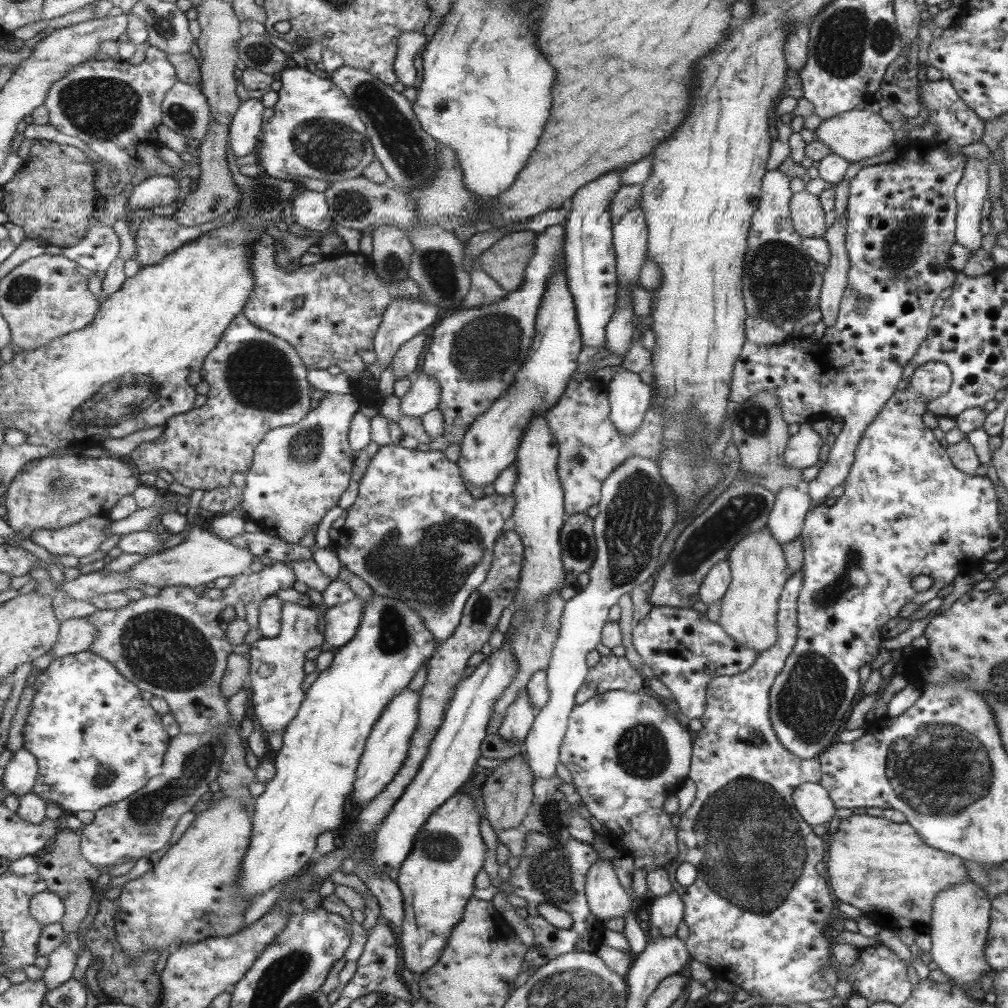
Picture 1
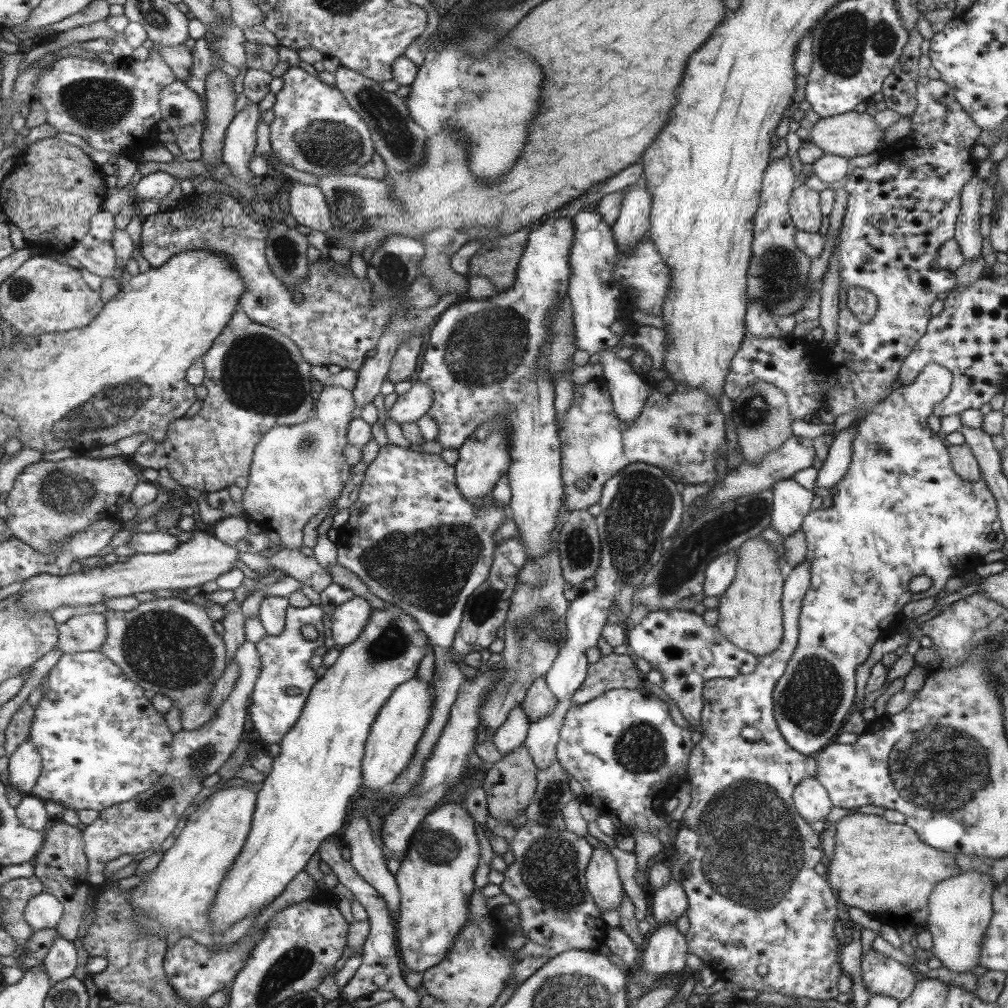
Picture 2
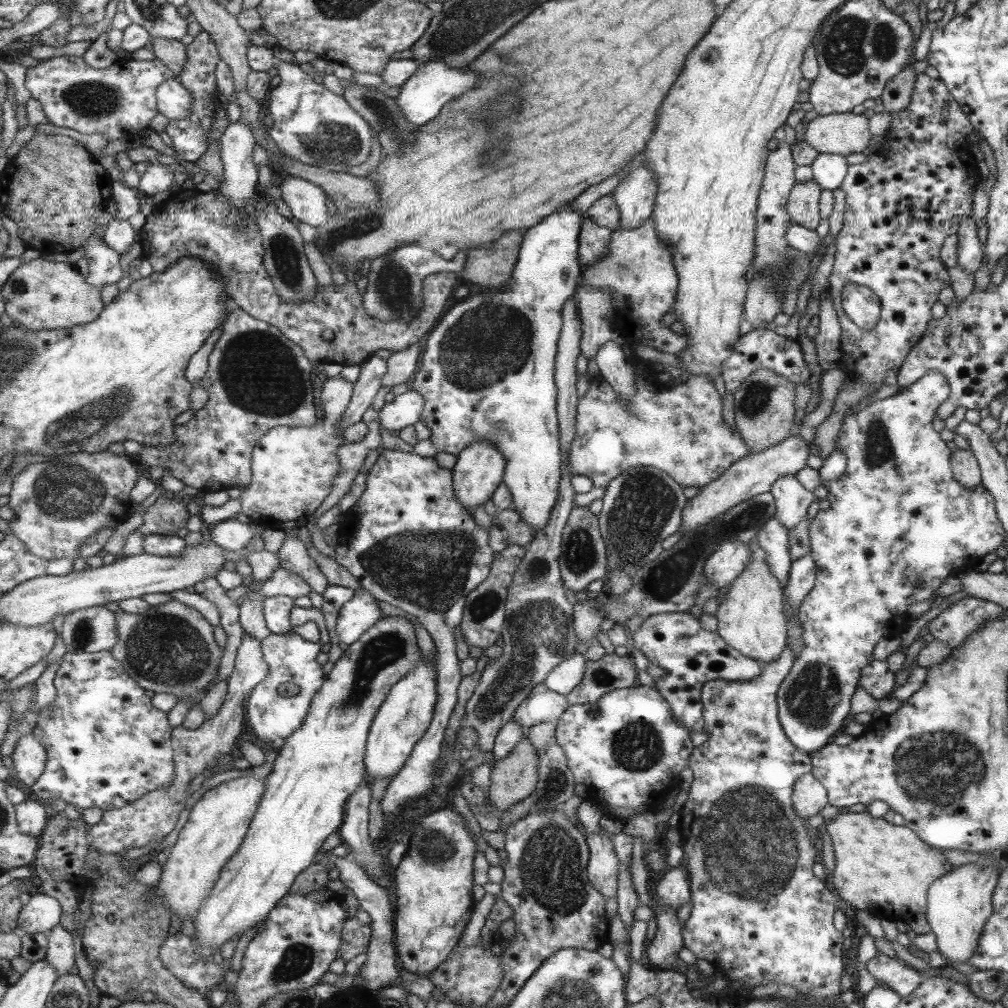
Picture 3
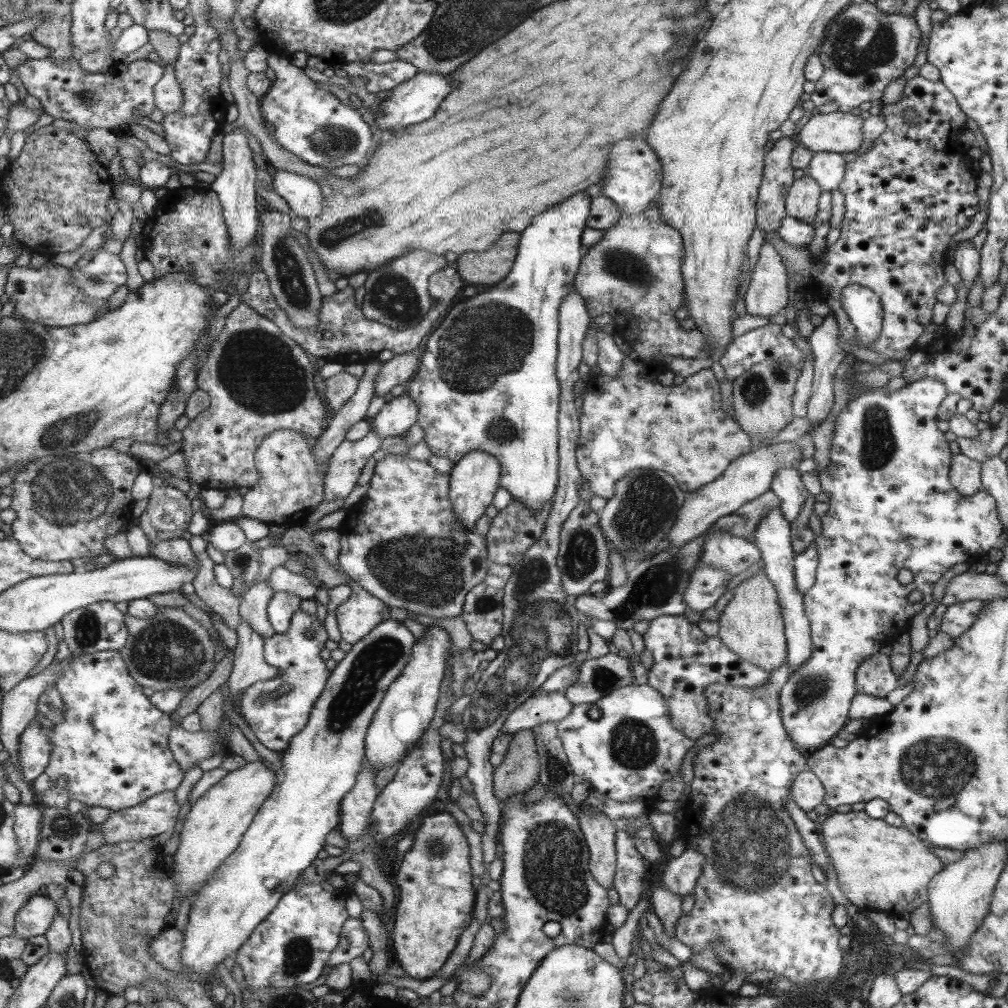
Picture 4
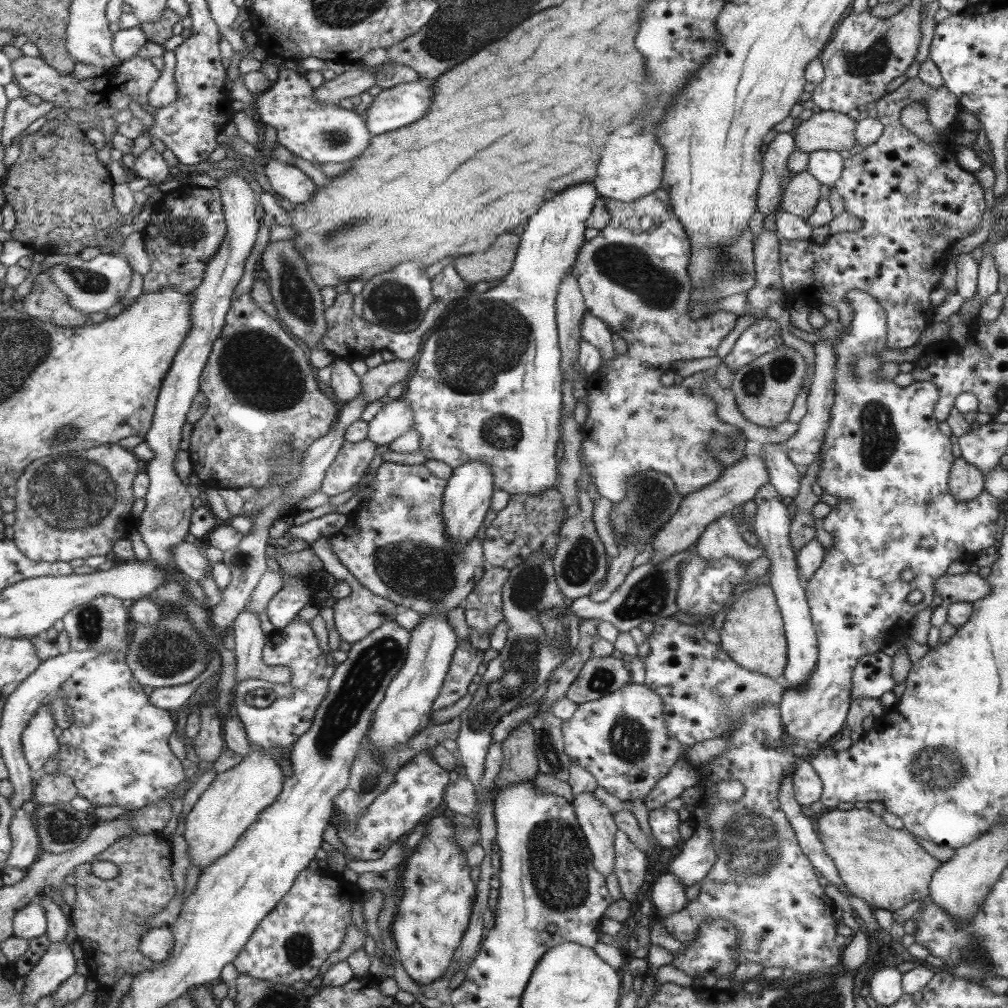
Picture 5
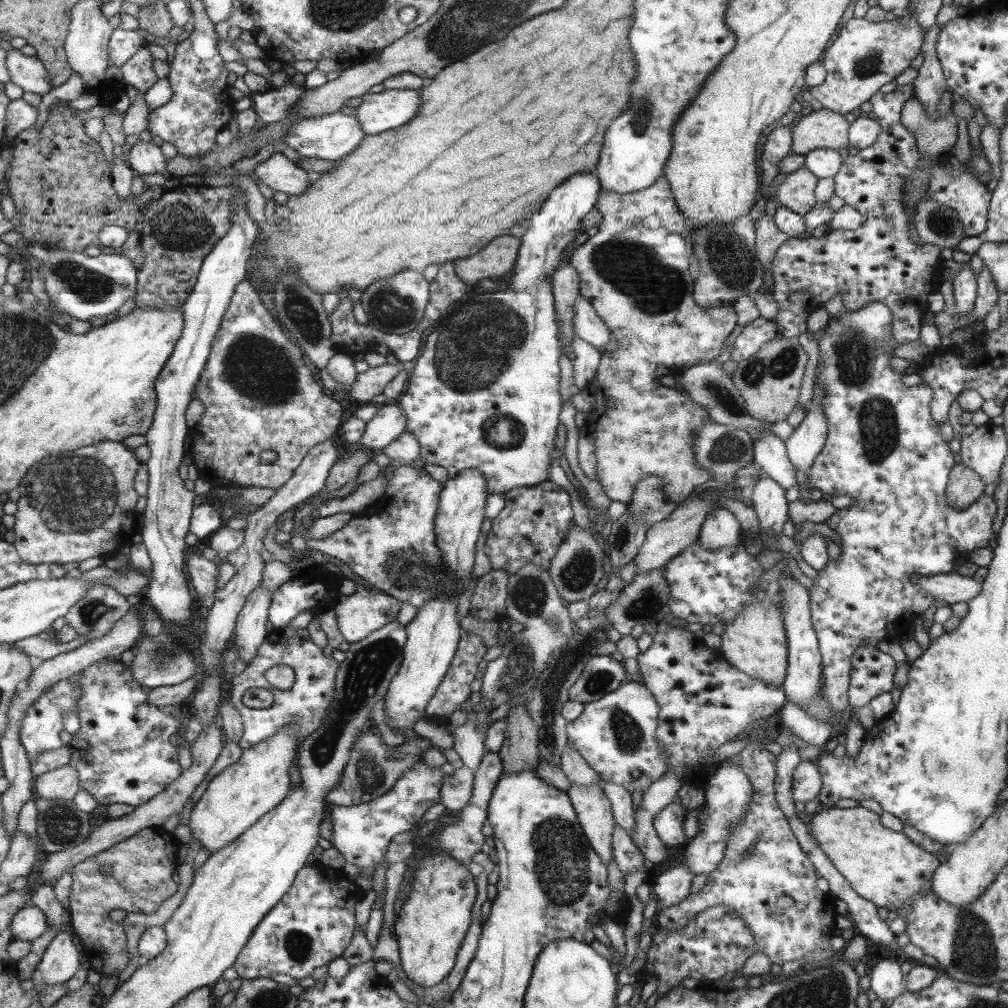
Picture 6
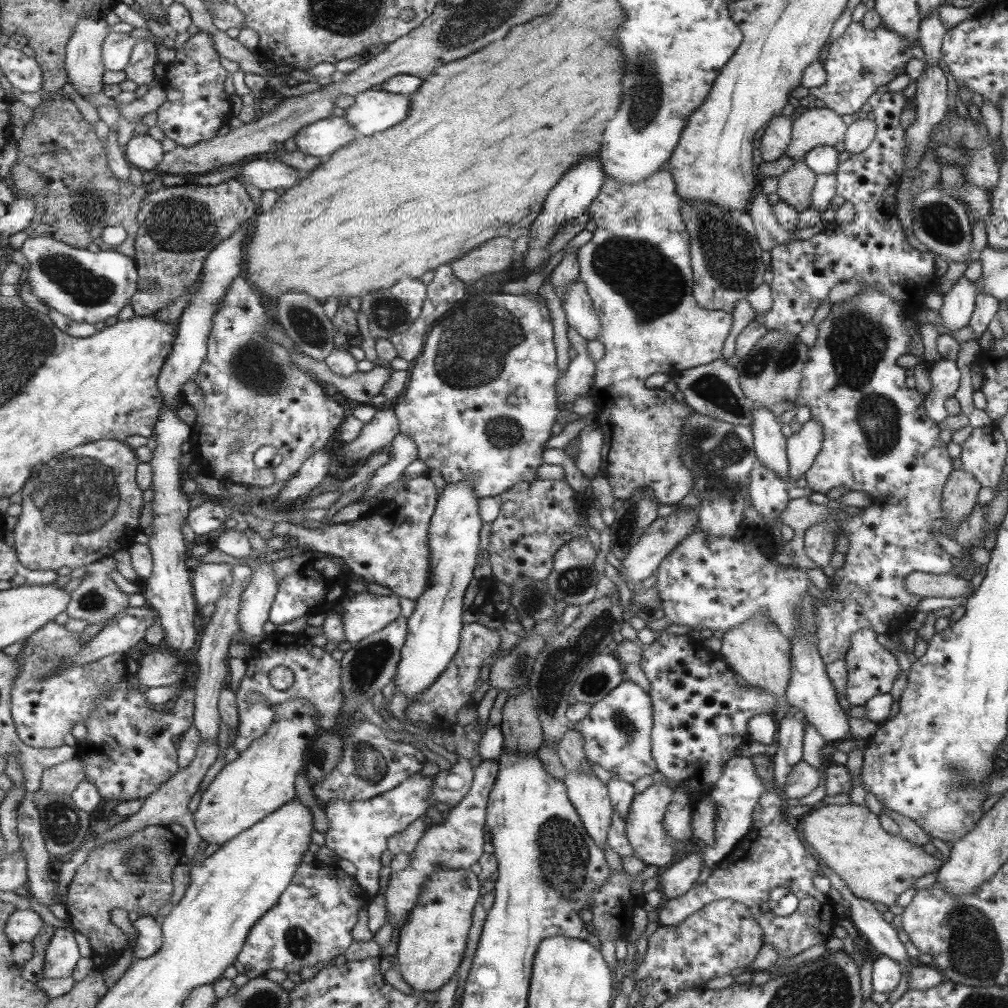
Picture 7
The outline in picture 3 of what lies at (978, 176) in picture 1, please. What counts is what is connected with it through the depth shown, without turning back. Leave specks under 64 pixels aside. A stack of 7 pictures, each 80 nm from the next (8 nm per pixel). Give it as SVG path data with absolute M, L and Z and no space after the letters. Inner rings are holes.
M971 213L964 214L959 218L957 226L957 266L967 273L973 273L981 264L984 248L977 238L977 230Z

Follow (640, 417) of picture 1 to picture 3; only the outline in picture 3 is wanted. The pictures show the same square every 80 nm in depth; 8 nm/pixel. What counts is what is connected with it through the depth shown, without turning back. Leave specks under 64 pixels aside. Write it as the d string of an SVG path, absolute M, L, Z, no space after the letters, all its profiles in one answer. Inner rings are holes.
M606 342L594 356L596 368L594 369L607 381L620 398L628 398L635 392L635 368L623 354L620 345Z

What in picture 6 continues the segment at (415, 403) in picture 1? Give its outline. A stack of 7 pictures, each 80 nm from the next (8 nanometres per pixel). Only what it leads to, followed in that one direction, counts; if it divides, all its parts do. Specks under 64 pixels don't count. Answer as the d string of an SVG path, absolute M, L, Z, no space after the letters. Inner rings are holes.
M382 404L374 416L366 422L359 439L360 448L383 449L405 431L406 416L396 405Z

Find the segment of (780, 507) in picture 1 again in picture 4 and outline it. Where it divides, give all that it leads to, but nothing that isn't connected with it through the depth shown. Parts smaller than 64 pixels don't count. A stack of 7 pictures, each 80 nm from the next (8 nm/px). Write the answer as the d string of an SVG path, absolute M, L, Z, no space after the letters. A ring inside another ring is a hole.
M778 468L769 491L779 498L778 509L784 519L793 522L810 494L806 491L804 476L797 468Z

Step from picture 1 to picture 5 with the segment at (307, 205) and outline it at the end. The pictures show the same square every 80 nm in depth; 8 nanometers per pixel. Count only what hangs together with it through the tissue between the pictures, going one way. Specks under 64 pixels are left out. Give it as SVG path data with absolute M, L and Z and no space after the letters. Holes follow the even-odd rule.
M270 160L264 166L264 173L275 195L285 197L293 207L305 205L315 193L315 184L296 166Z

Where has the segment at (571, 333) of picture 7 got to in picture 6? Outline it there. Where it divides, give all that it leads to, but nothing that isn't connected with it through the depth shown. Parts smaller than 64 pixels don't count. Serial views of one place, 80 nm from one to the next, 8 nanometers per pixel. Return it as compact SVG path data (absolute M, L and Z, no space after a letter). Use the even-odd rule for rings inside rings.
M573 338L571 350L575 357L571 360L573 372L573 391L585 389L589 381L596 376L601 352L584 340Z

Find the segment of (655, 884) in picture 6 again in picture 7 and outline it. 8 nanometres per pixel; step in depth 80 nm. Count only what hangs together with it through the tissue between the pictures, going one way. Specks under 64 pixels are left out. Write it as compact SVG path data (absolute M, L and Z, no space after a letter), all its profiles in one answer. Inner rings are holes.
M697 842L697 850L676 863L665 867L657 876L657 890L662 894L663 901L684 895L699 876L703 868L703 848Z

